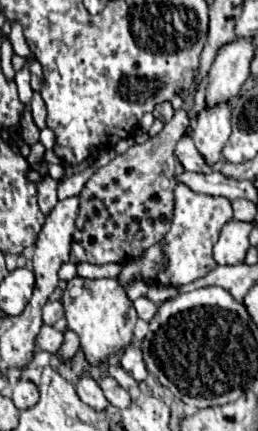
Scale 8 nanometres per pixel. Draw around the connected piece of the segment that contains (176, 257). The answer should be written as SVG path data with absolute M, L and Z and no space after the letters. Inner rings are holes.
M176 186L176 206L174 206L174 220L170 232L164 236L164 254L168 260L166 272L158 276L158 282L162 284L190 284L202 276L206 276L210 270L214 270L216 262L212 258L212 246L216 244L222 226L232 220L232 206L226 198L214 198L204 194L194 194L192 190L186 190L186 186Z

